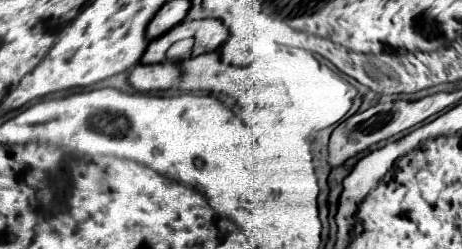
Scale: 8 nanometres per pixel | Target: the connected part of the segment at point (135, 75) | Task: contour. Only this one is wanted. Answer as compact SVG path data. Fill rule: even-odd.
M163 62L163 64L137 64L131 68L127 82L137 90L137 92L155 92L155 90L169 90L181 70L177 68L175 62Z

